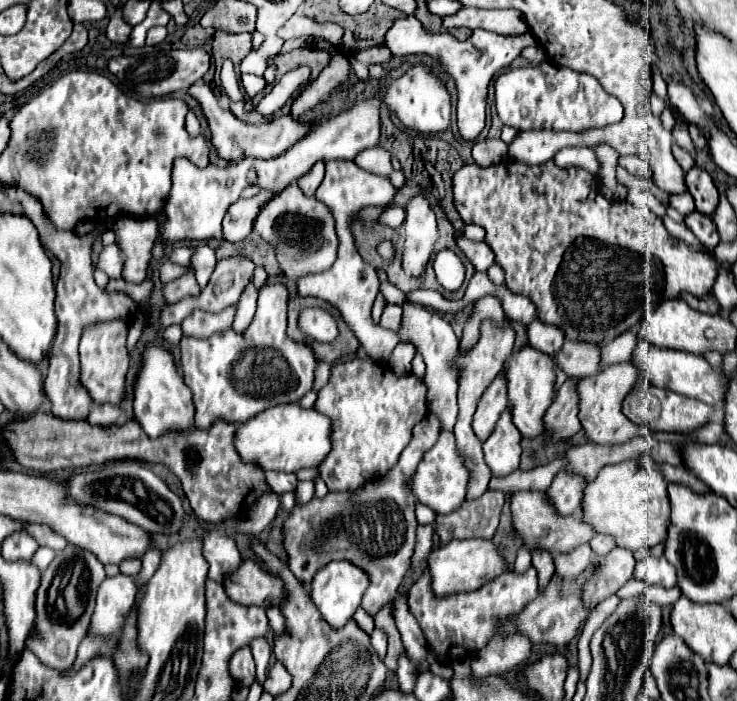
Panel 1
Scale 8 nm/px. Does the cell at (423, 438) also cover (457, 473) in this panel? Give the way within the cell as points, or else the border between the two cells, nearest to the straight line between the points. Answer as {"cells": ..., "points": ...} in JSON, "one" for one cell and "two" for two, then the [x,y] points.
{"cells":"two","points":[[417,503],[416,498],[407,488],[407,480],[416,472],[424,455],[438,442],[438,437],[443,428]]}

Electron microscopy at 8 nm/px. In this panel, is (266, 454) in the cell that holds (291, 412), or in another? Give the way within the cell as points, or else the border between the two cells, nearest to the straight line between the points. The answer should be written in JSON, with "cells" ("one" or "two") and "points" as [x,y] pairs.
{"cells":"one","points":[[279,435]]}

